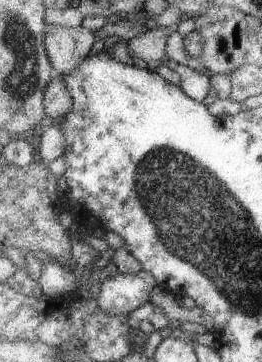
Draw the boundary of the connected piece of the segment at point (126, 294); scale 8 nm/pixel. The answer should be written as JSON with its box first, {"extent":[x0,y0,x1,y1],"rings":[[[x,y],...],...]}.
{"extent":[96,271,153,314],"rings":[[[140,271],[138,273],[126,273],[119,272],[110,278],[106,278],[101,283],[101,294],[98,294],[96,302],[100,304],[100,310],[102,312],[110,312],[115,314],[130,314],[135,310],[138,310],[141,306],[144,306],[146,301],[151,301],[150,290],[153,285],[153,274],[146,271]]]}

